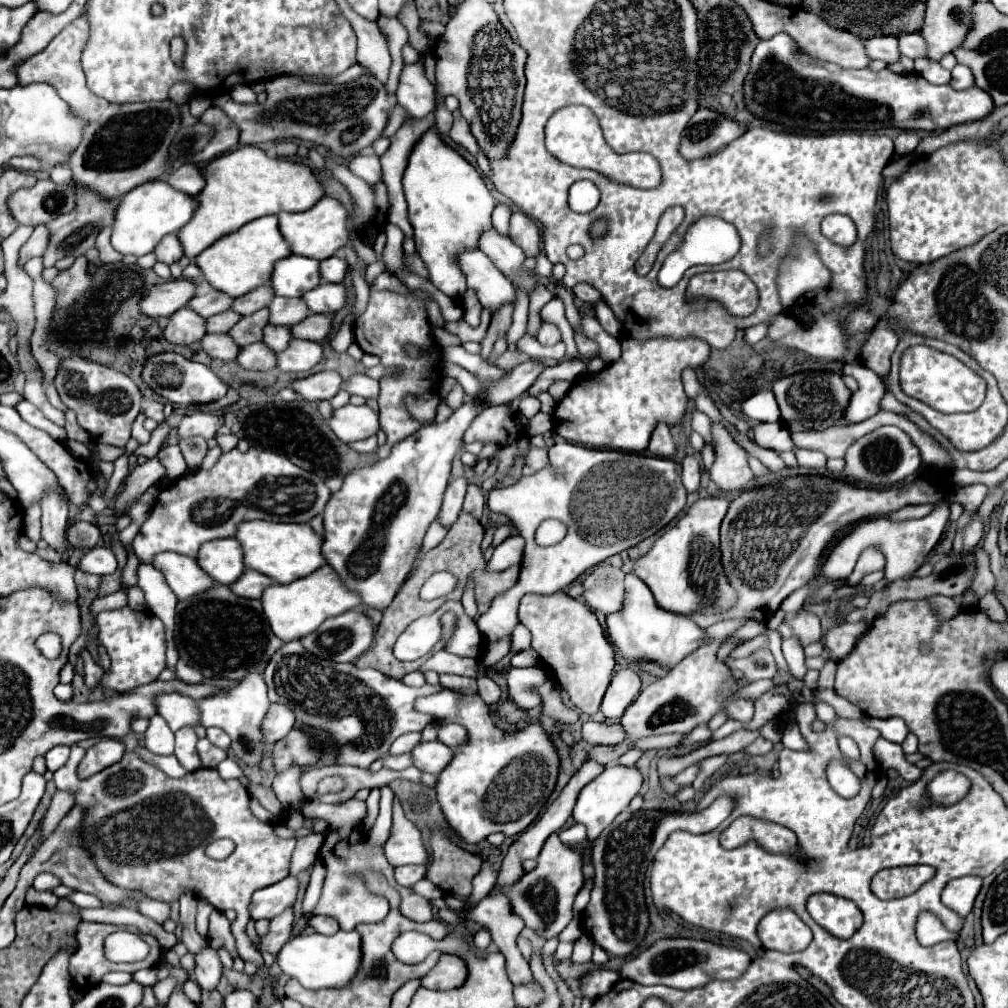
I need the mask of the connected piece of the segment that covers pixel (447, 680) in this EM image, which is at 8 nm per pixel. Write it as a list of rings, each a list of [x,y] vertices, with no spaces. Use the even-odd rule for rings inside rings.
[[[441,674],[441,686],[461,692],[461,694],[475,694],[477,692],[477,680],[475,678],[465,678],[465,676],[453,676],[453,674]]]

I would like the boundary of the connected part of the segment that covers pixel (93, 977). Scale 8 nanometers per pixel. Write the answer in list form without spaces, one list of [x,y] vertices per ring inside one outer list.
[[[80,922],[77,926],[77,937],[79,937],[79,948],[71,954],[71,960],[69,960],[69,976],[72,982],[72,988],[76,989],[78,987],[83,990],[89,990],[89,988],[93,988],[93,986],[97,986],[99,982],[101,982],[101,978],[103,978],[103,974],[107,974],[107,972],[113,972],[113,970],[121,970],[121,972],[129,972],[129,974],[133,974],[133,972],[137,972],[137,970],[141,970],[141,968],[149,968],[149,966],[155,966],[157,962],[159,962],[159,958],[161,958],[161,946],[159,946],[159,942],[153,938],[153,936],[143,936],[145,940],[147,940],[147,944],[149,944],[149,954],[147,954],[147,958],[145,960],[141,960],[141,962],[131,962],[131,964],[115,964],[115,962],[109,962],[105,956],[103,956],[103,940],[105,940],[105,936],[109,936],[111,932],[117,932],[117,930],[129,930],[129,932],[137,932],[137,934],[141,934],[137,928],[133,928],[133,926],[115,926],[115,924],[97,924],[97,922]]]

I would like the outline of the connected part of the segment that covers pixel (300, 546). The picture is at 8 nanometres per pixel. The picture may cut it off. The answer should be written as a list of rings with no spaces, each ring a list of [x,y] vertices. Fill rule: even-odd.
[[[247,520],[237,526],[235,538],[243,548],[245,566],[261,574],[267,574],[279,584],[289,584],[297,578],[303,578],[325,564],[325,560],[321,558],[323,536],[315,534],[309,524],[279,524],[267,520]]]

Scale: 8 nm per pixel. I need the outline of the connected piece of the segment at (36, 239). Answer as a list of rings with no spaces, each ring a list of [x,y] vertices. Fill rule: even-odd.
[[[37,226],[37,228],[33,230],[31,238],[29,238],[29,240],[21,246],[21,250],[19,250],[19,262],[17,262],[19,268],[23,268],[29,258],[43,254],[43,250],[45,250],[45,238],[47,238],[45,226]]]

